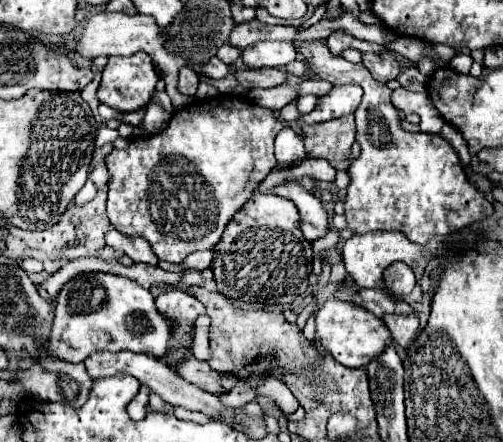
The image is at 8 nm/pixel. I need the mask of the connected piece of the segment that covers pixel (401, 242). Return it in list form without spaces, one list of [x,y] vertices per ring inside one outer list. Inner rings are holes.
[[[384,230],[384,232],[366,232],[366,234],[360,234],[360,236],[348,238],[344,242],[344,246],[342,246],[342,260],[344,260],[346,272],[358,282],[360,288],[378,288],[378,290],[384,290],[382,272],[392,262],[396,262],[396,260],[406,262],[410,268],[414,268],[414,274],[420,280],[422,274],[424,274],[424,268],[426,268],[426,264],[430,260],[430,256],[422,254],[422,248],[414,246],[414,242],[410,242],[398,230]]]

